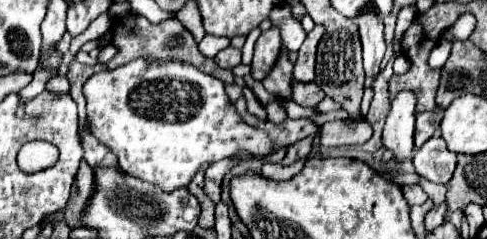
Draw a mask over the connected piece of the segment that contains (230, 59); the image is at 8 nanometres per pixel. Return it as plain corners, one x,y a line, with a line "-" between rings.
223,49
217,57
215,57
215,63
223,69
233,69
241,63
241,51
239,49

